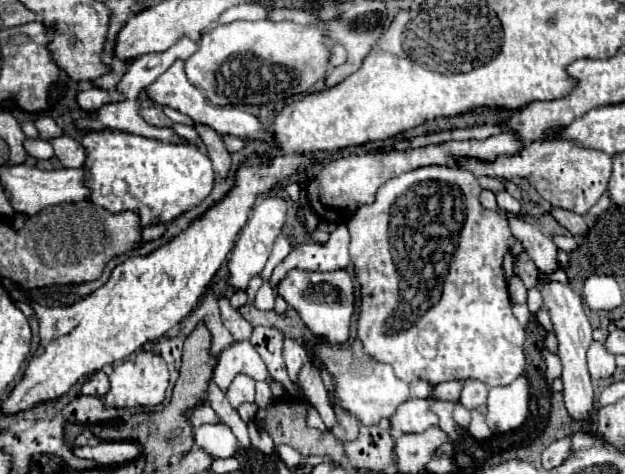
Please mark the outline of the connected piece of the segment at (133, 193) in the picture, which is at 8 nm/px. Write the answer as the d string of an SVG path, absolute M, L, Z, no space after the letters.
M87 133L81 139L87 151L85 187L91 191L87 201L109 213L133 211L139 215L139 225L169 223L187 209L203 201L213 187L213 167L201 149L191 143L163 143L131 133Z

